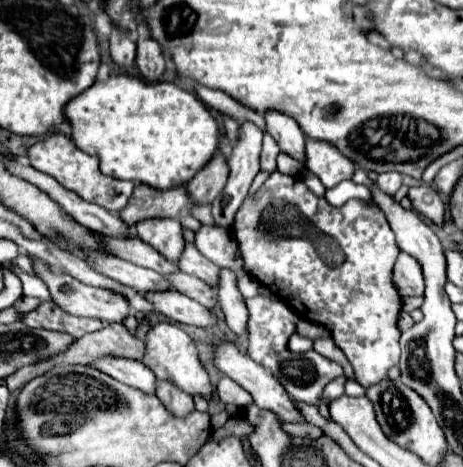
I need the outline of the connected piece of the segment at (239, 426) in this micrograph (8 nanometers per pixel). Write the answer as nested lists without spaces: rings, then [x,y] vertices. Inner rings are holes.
[[[235,416],[235,418],[229,418],[227,424],[221,426],[219,430],[213,430],[211,438],[213,438],[213,440],[219,440],[219,438],[225,438],[225,436],[229,436],[229,434],[235,434],[235,436],[239,436],[239,438],[245,438],[251,430],[253,430],[253,428],[247,424],[245,418]]]

